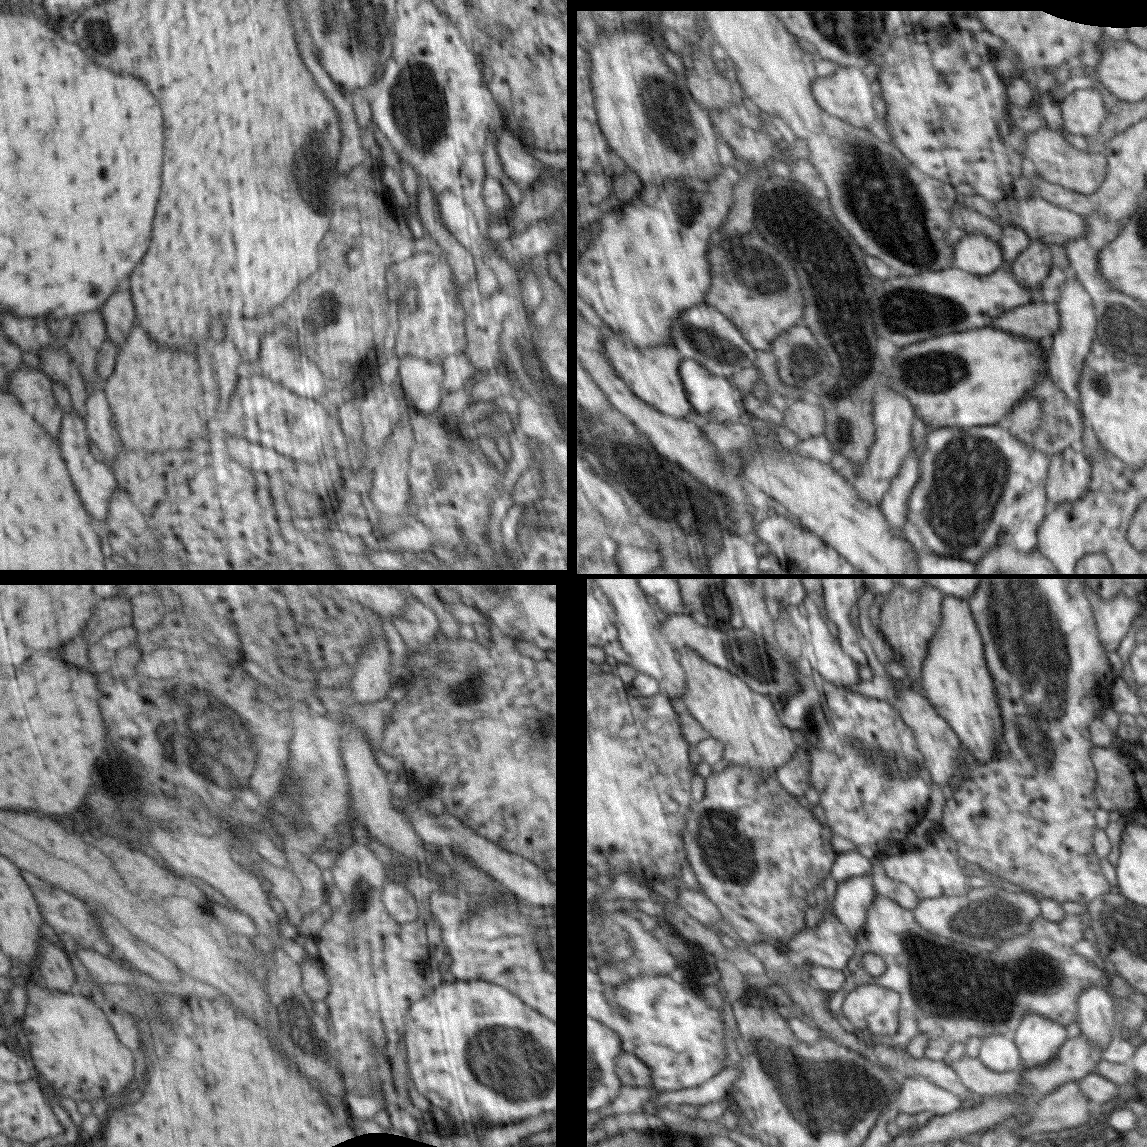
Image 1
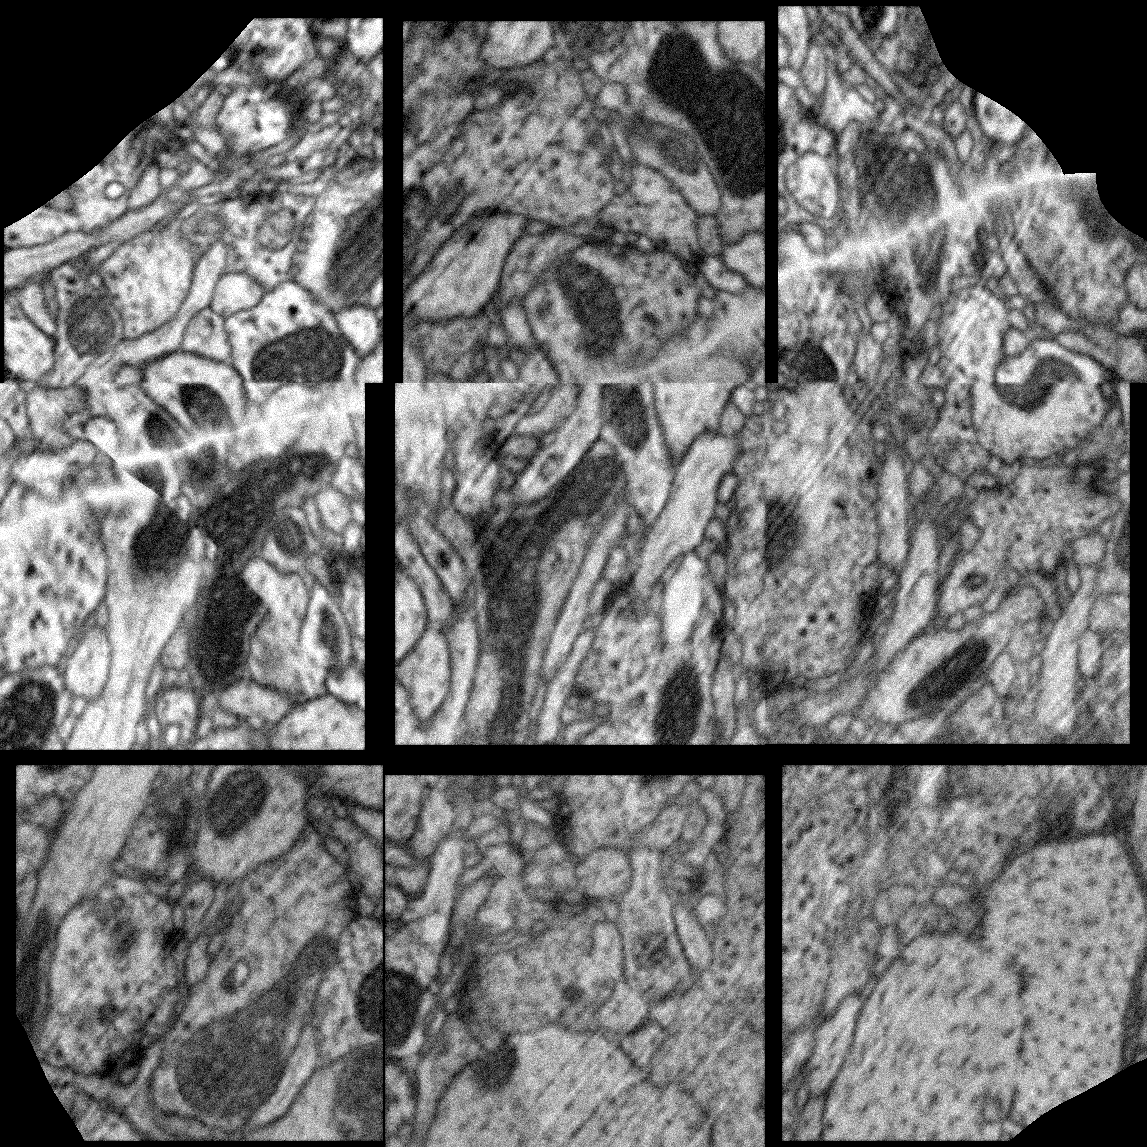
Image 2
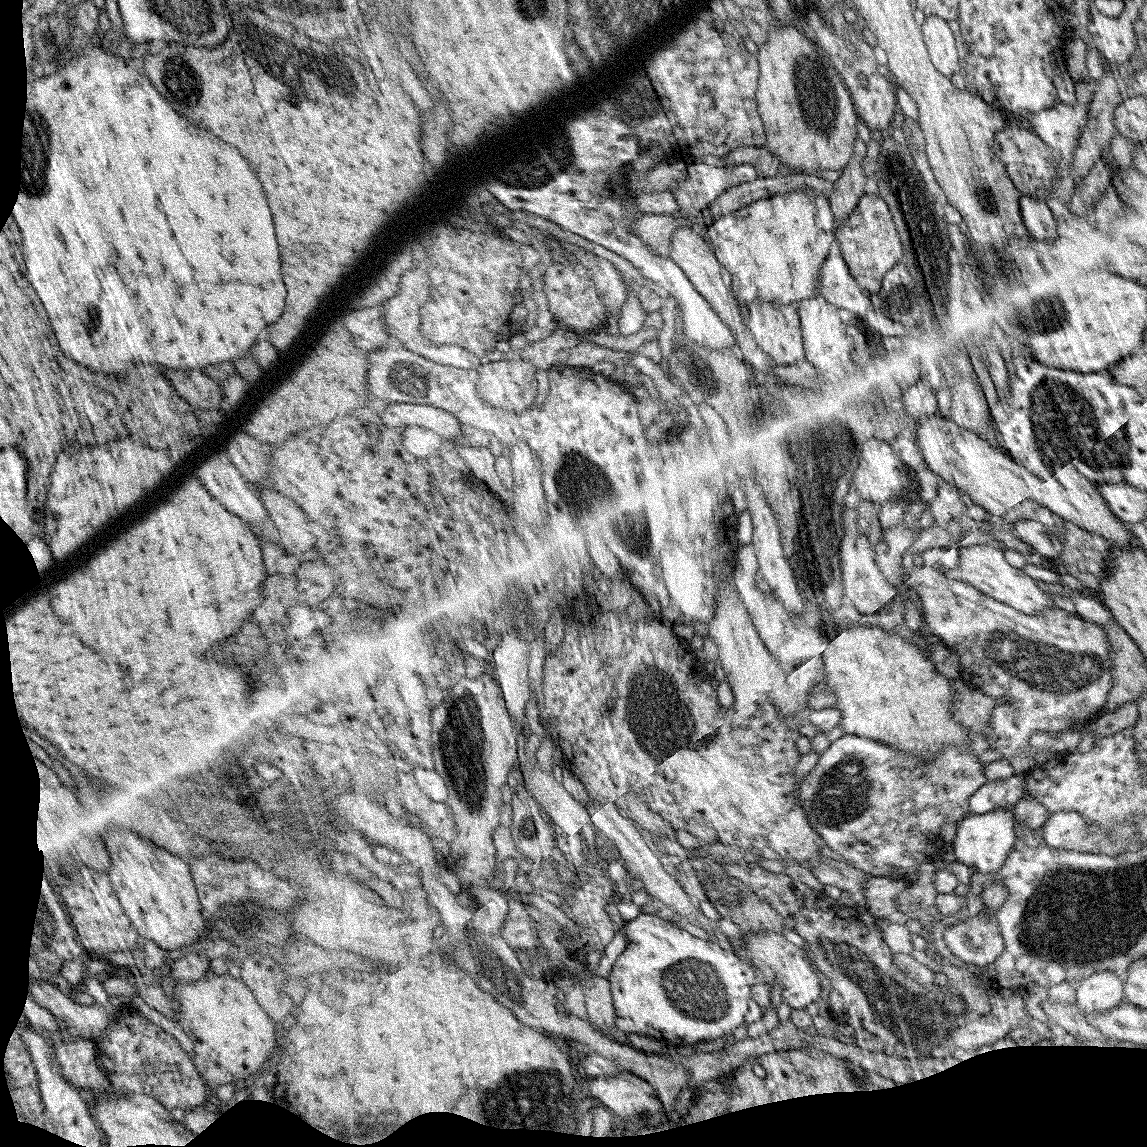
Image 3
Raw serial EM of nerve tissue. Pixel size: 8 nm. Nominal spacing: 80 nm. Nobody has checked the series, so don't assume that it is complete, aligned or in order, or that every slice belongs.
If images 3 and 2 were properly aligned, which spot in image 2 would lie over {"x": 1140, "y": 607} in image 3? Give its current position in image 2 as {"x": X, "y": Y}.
{"x": 470, "y": 264}

